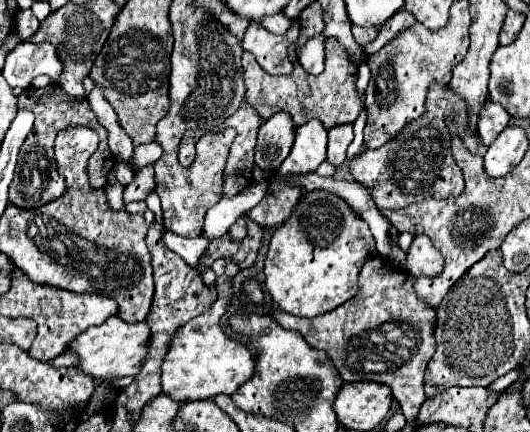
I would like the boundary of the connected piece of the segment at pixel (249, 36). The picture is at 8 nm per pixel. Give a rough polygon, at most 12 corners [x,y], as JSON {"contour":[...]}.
{"contour":[[250,23],[242,47],[270,75],[292,73],[288,45],[298,29],[274,35]]}

